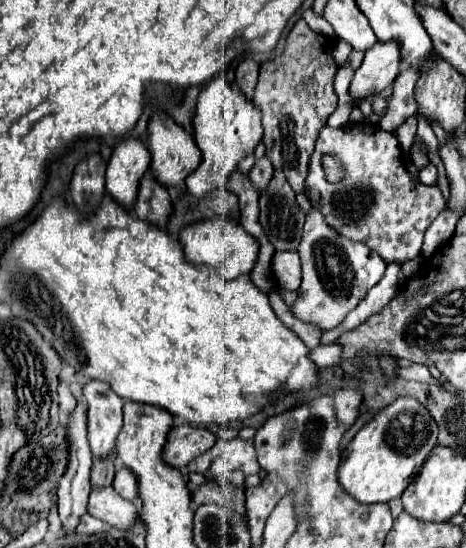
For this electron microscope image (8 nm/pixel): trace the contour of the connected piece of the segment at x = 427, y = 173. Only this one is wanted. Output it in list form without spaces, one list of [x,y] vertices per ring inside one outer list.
[[[429,164],[419,171],[419,179],[426,185],[434,185],[438,178],[437,169],[434,165]]]

